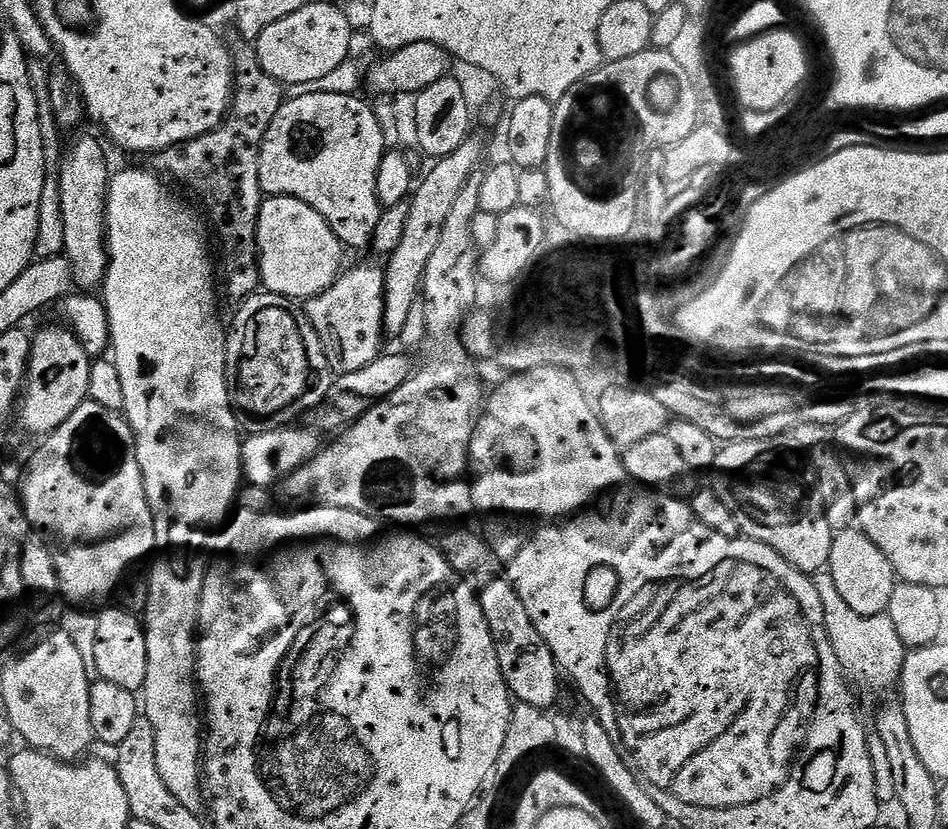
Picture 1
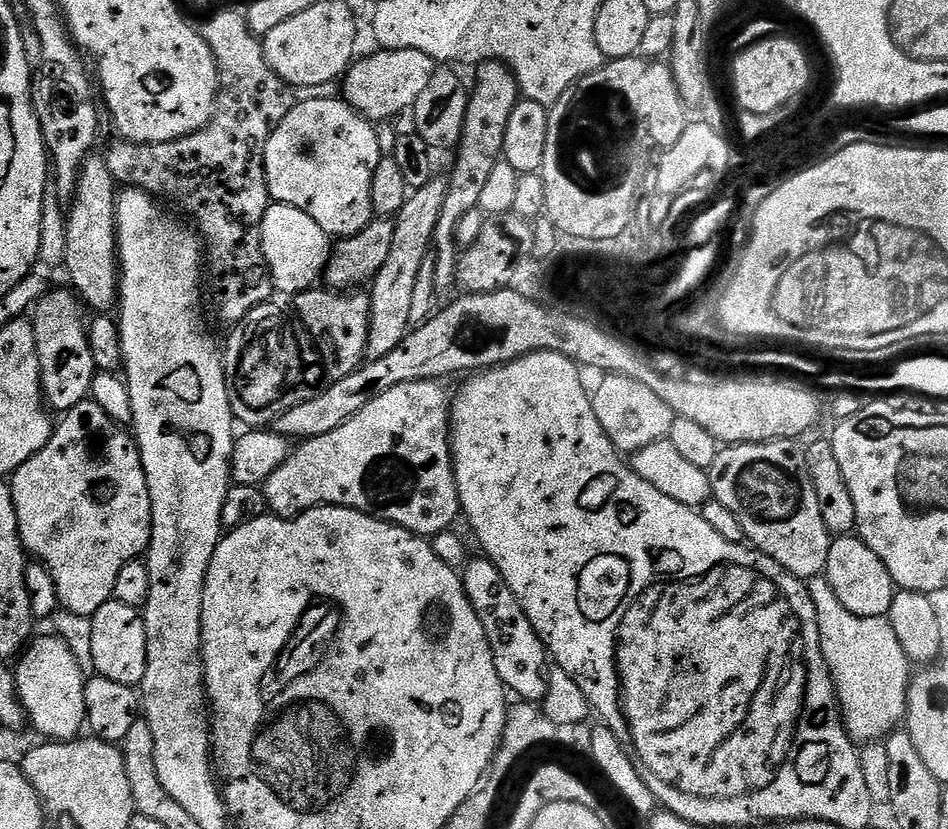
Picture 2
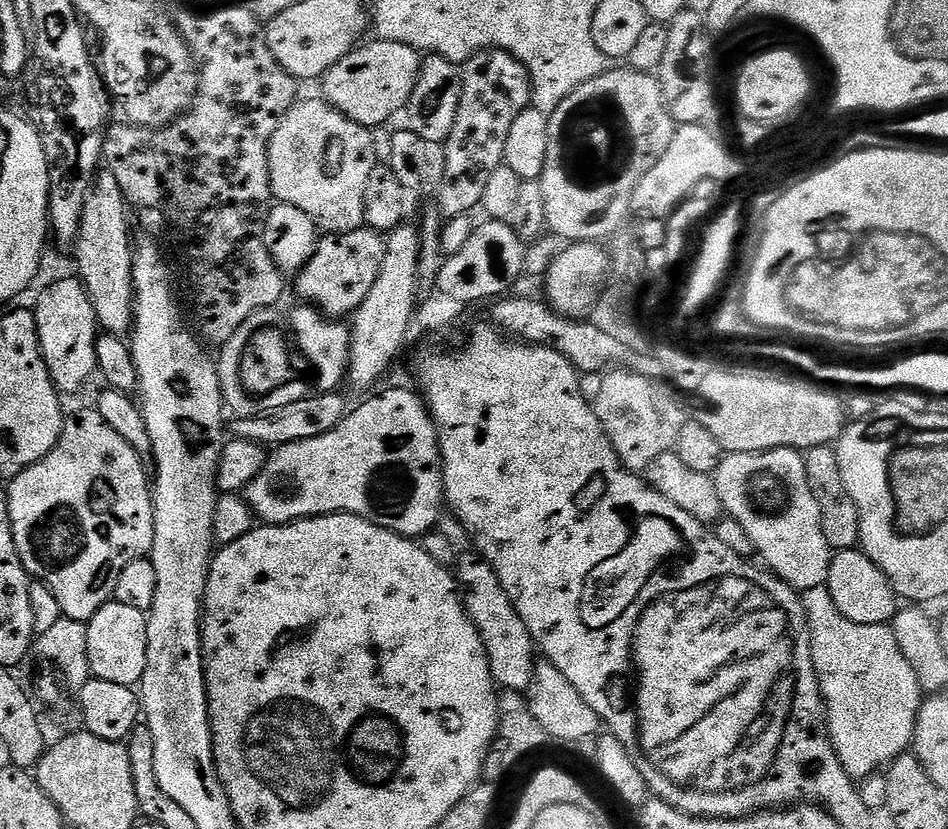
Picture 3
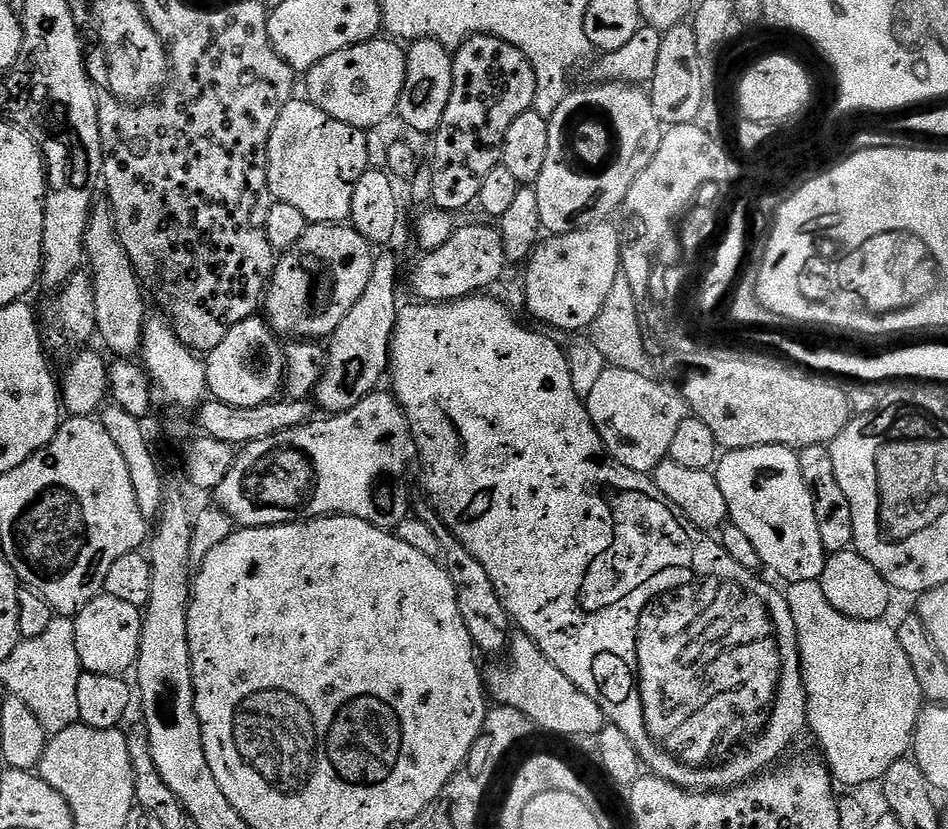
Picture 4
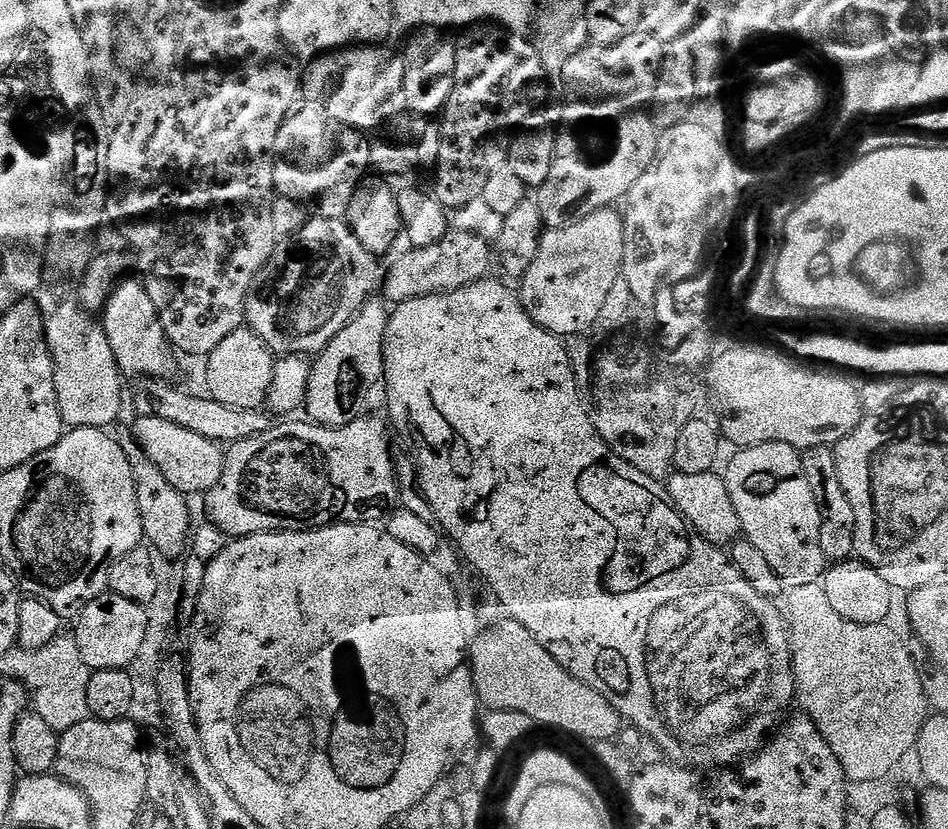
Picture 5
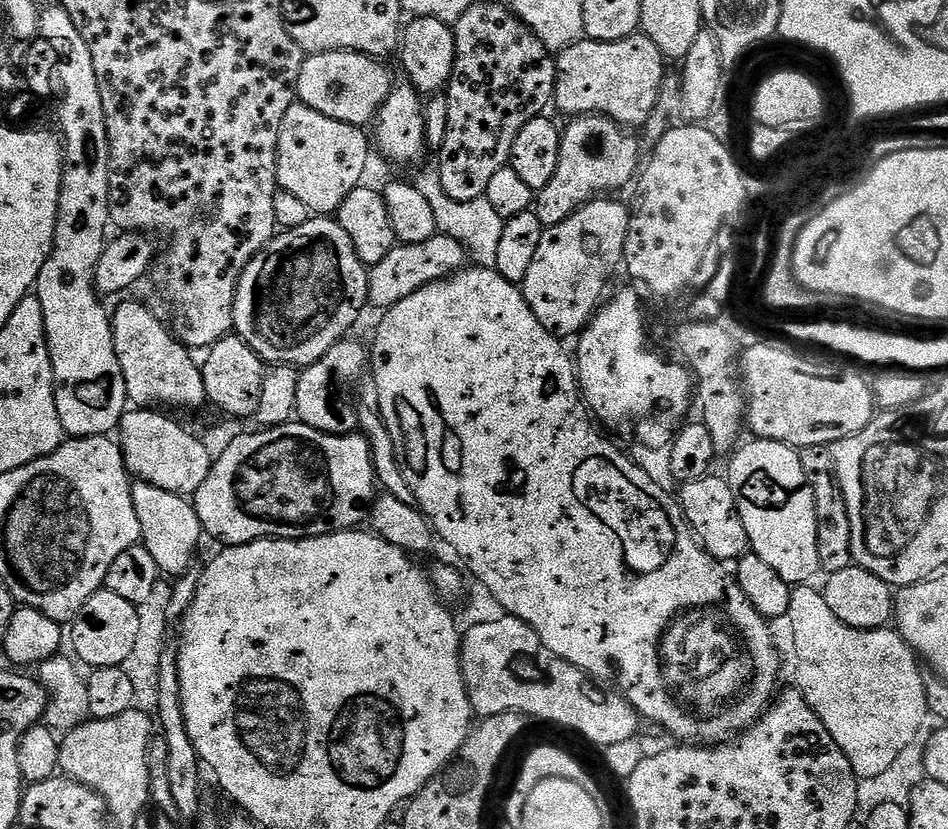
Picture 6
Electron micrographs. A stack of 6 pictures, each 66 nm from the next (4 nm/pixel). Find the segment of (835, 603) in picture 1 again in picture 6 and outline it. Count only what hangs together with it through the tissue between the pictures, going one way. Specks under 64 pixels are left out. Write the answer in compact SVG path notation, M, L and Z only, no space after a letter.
M810 584L797 585L793 589L786 617L787 623L790 622L794 648L794 686L846 754L857 779L865 782L890 768L902 750L921 733L923 720L928 714L925 683L921 676L923 669L919 657L899 631L888 626L869 631L846 626L830 610L823 593L812 587Z

